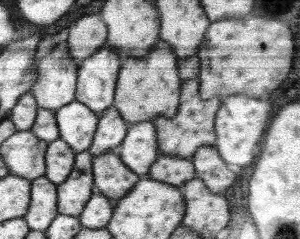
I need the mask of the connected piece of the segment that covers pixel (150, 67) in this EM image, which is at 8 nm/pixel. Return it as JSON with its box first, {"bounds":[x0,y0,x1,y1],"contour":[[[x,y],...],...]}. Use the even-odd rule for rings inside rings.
{"bounds":[112,39,181,127],"contour":[[[159,39],[149,54],[143,57],[129,57],[119,70],[112,103],[129,127],[157,116],[171,118],[177,113],[180,101],[181,78],[179,78],[177,55],[171,44]]]}

